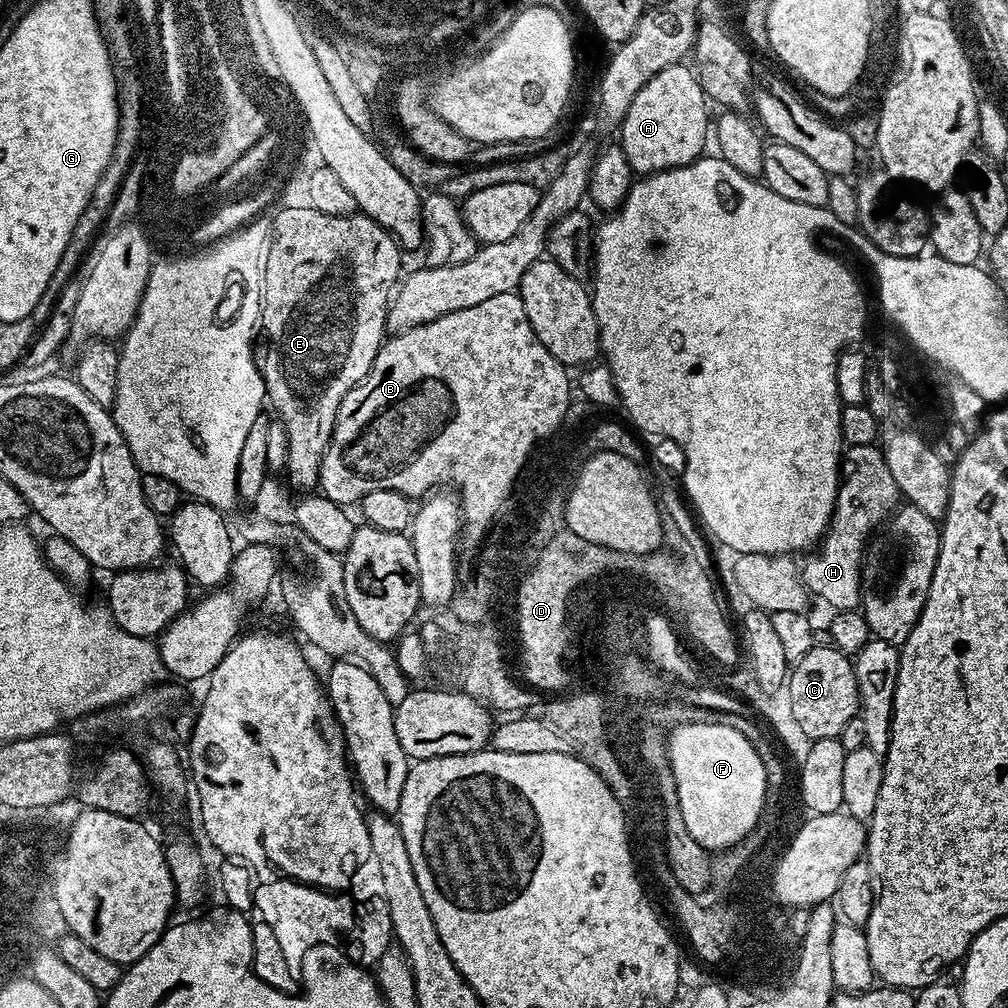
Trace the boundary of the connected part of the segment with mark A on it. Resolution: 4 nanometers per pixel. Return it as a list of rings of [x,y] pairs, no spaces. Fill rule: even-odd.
[[[687,63],[671,64],[666,70],[654,74],[638,94],[634,94],[634,102],[630,102],[630,110],[626,110],[623,120],[618,125],[620,140],[618,147],[624,151],[630,162],[633,173],[651,174],[667,168],[686,166],[699,160],[705,151],[704,143],[710,140],[710,116],[708,120],[709,101],[704,94],[697,73],[687,68]]]

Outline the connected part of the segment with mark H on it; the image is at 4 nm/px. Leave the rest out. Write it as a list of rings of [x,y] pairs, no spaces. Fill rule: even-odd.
[[[876,444],[843,449],[840,489],[832,521],[828,523],[824,539],[807,557],[809,560],[802,564],[804,585],[817,601],[820,599],[829,604],[836,612],[850,612],[861,607],[860,569],[866,545],[873,533],[896,511],[901,500],[902,495],[893,474],[890,474],[883,451]]]

